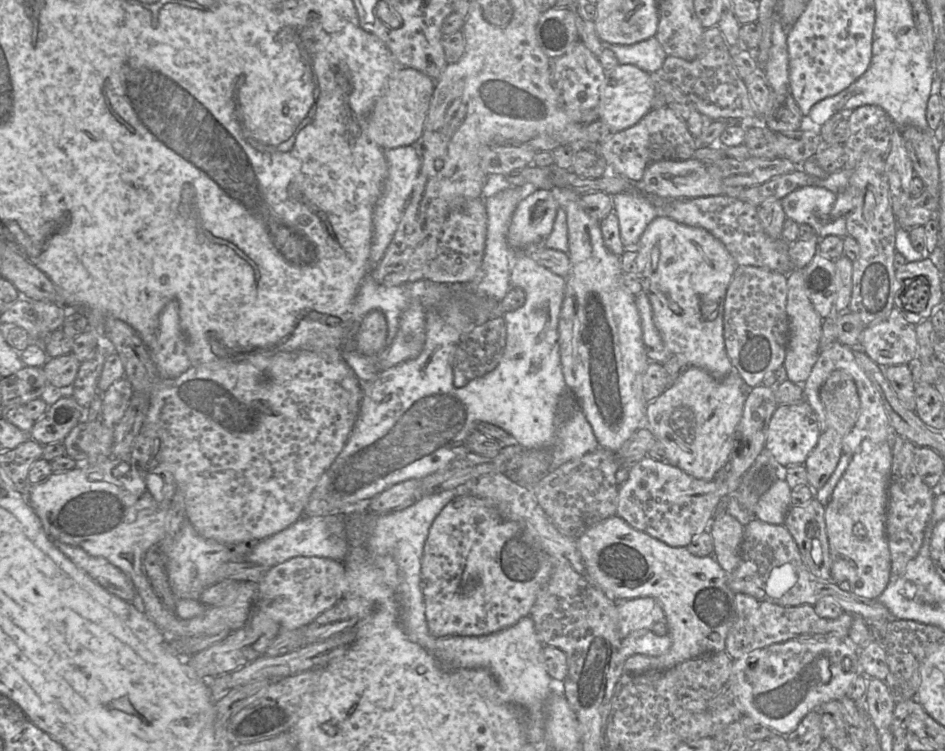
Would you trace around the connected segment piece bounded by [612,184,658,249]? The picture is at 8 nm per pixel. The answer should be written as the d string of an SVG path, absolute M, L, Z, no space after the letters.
M638 184L614 195L612 199L622 244L626 249L635 248L648 225L658 217L658 211Z

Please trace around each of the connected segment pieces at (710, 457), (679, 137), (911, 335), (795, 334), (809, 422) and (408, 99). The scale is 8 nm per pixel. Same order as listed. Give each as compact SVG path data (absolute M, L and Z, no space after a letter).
M690 366L674 384L648 403L645 428L665 447L670 465L678 467L693 478L714 480L715 474L725 468L729 461L734 433L741 420L749 390L735 369L723 378L716 378L701 368Z
M669 108L652 109L638 124L624 131L612 133L598 143L597 152L605 160L609 171L625 179L639 183L645 170L653 163L664 160L686 161L693 158L696 151L696 140L684 121Z
M894 307L885 319L866 326L860 346L878 366L908 365L918 357L915 327Z
M795 269L787 275L787 288L789 340L783 365L786 369L787 379L804 386L820 355L819 344L822 335L822 324L825 319L818 315L806 293L805 269Z
M806 400L799 403L782 404L778 405L771 417L765 447L783 468L803 465L816 446L820 434L815 413Z
M397 66L382 94L374 103L367 125L367 135L382 150L417 144L423 133L435 80L419 70Z

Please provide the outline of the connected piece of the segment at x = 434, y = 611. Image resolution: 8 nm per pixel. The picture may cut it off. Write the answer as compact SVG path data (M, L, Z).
M469 494L457 496L436 516L424 545L421 589L430 633L439 638L482 636L514 625L530 614L551 572L550 557L523 525L503 519L482 498Z

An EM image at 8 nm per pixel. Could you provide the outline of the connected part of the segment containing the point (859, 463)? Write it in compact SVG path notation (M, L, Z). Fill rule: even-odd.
M891 439L890 441L884 441L879 443L873 443L870 440L864 440L861 445L861 450L851 457L847 470L837 483L832 493L832 497L828 505L825 507L826 532L828 536L828 543L832 561L831 565L832 581L844 590L848 590L857 596L871 600L876 600L880 596L880 594L887 587L891 578L891 554L887 538L887 508L889 501L889 485L891 478L892 463L893 463L893 455L891 448Z

